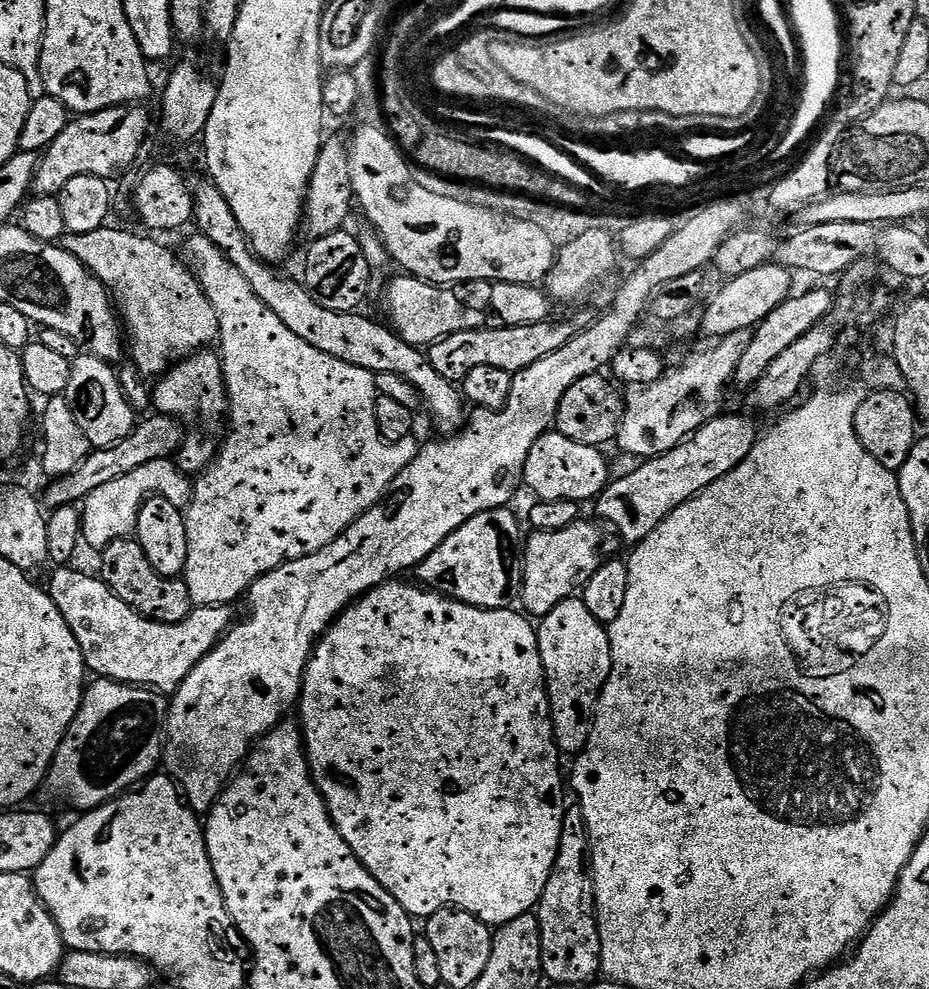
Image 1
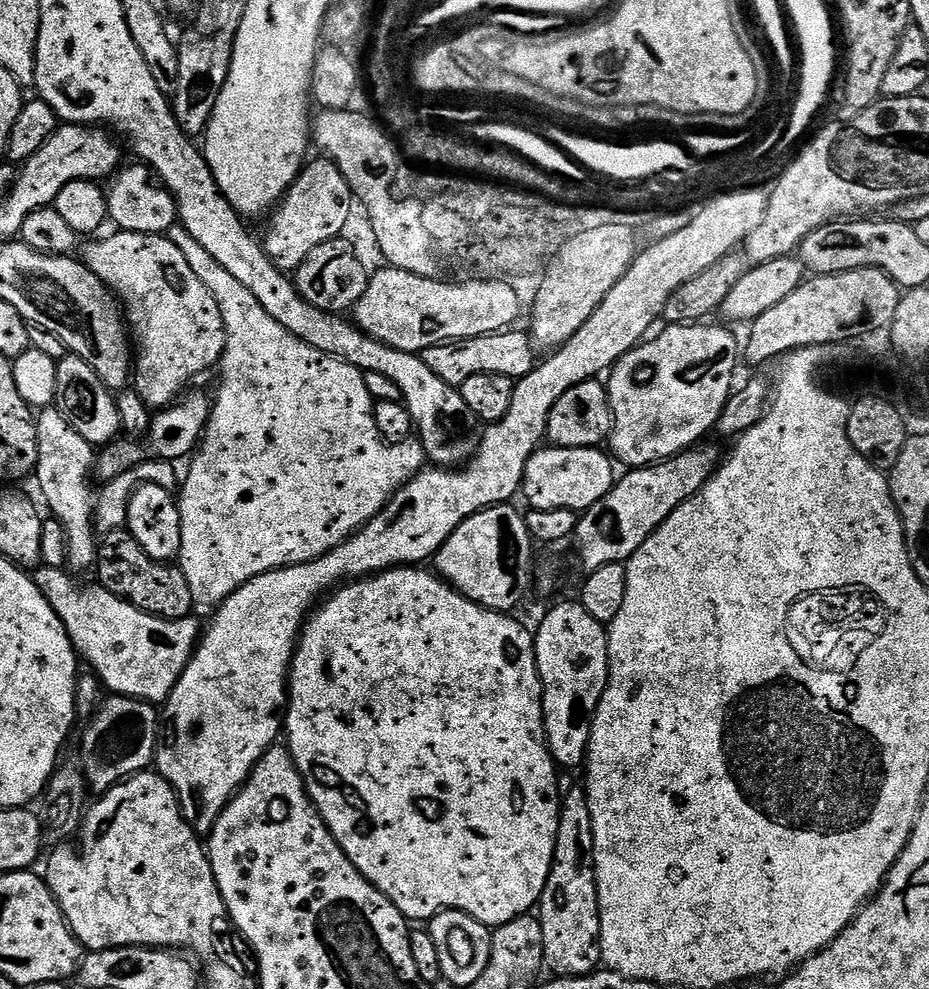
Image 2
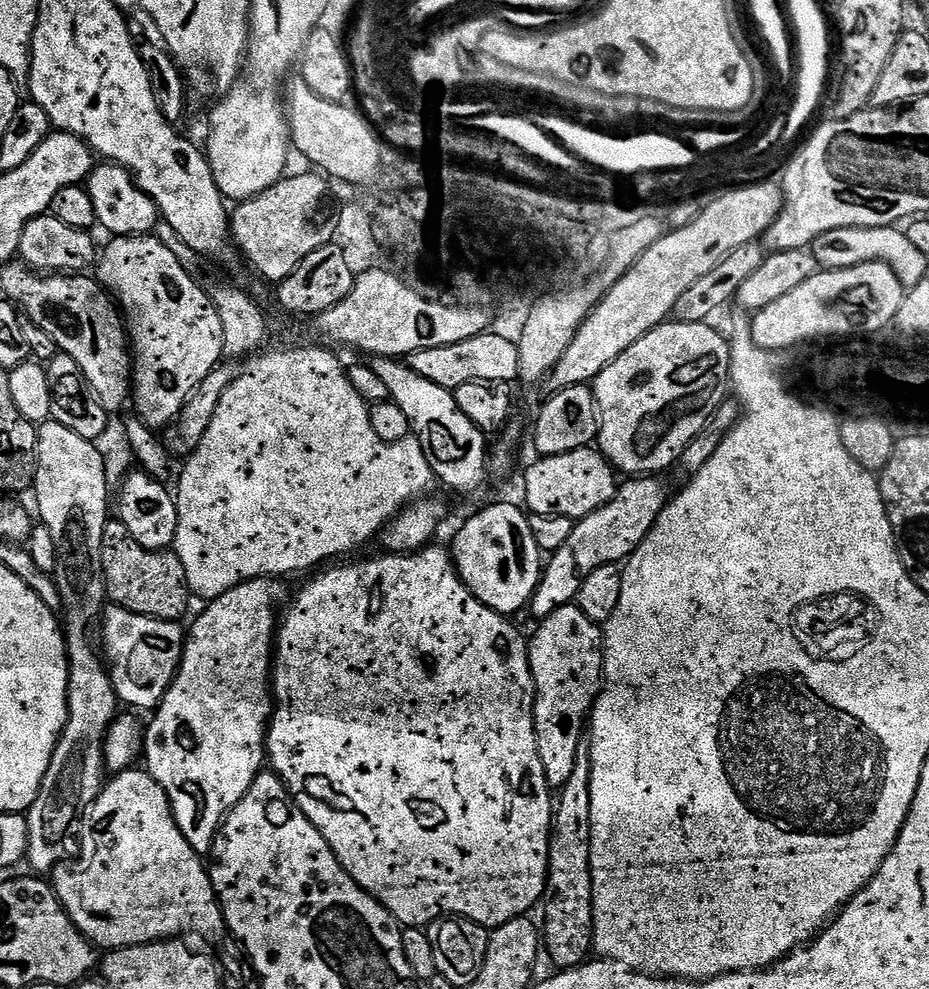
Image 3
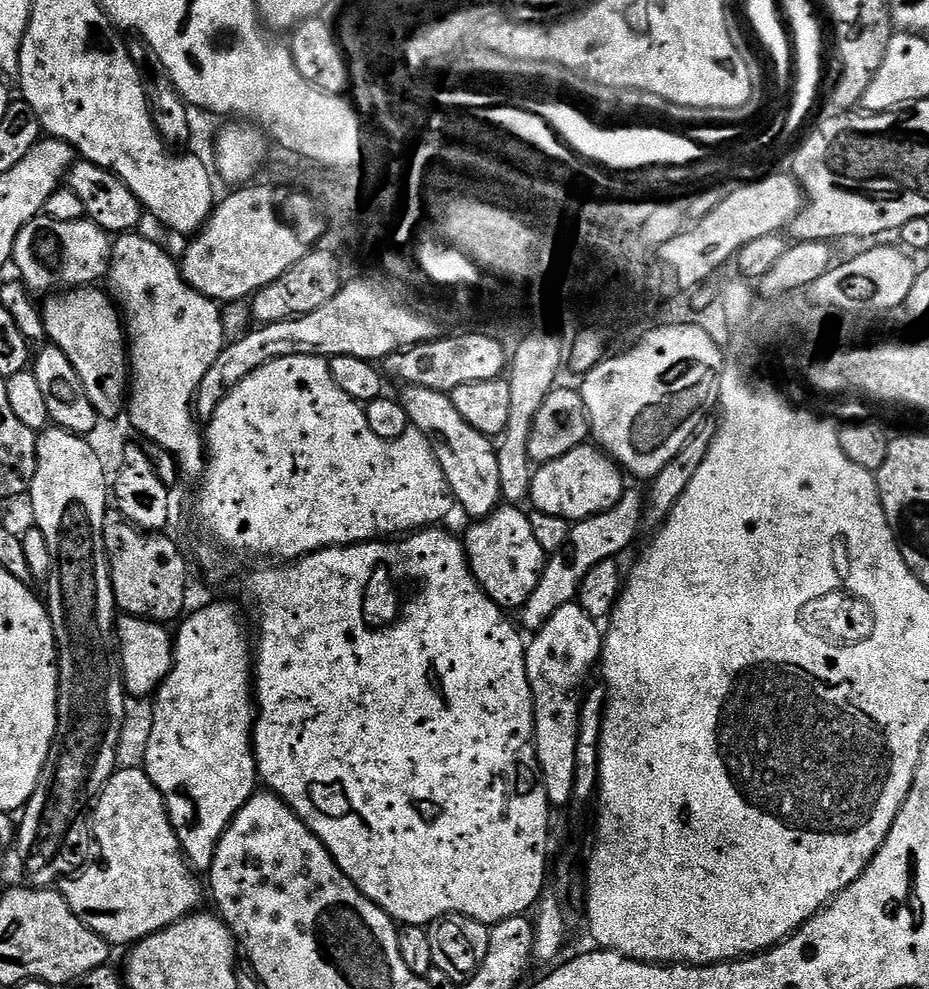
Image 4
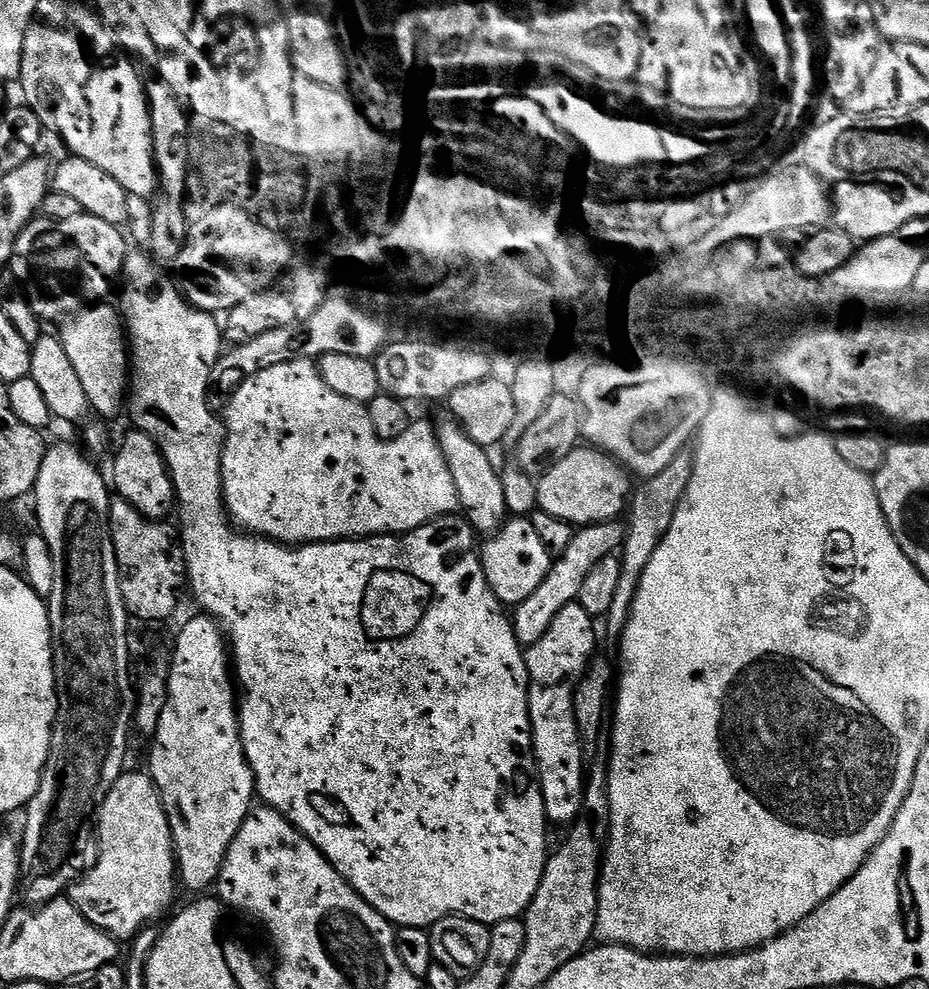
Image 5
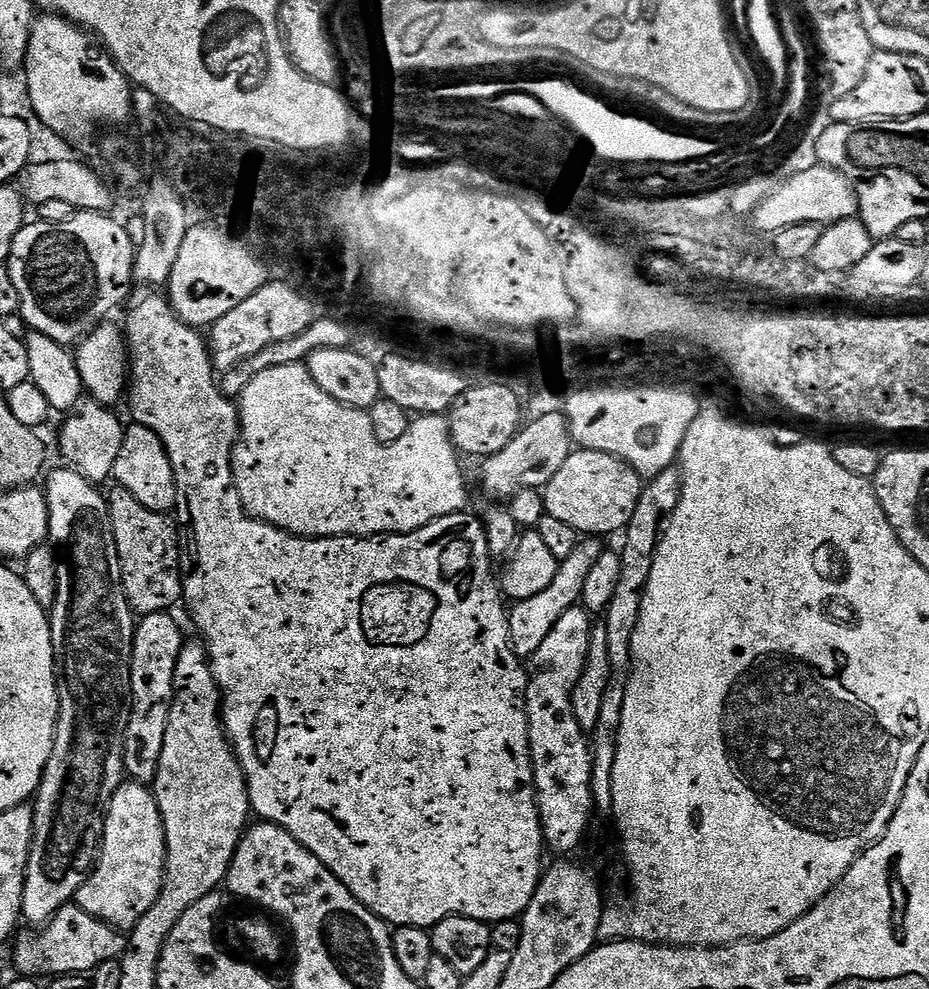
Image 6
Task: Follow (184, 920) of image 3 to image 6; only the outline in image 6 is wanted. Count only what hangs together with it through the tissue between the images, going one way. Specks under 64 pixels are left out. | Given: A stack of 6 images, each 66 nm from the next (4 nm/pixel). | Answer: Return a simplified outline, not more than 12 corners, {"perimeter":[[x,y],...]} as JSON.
{"perimeter":[[121,783],[74,903],[131,930],[164,885],[156,793]]}

